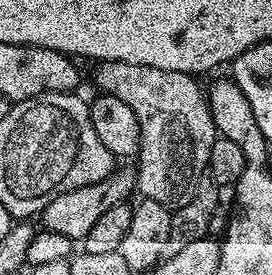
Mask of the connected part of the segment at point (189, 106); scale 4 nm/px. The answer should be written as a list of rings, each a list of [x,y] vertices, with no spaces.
[[[104,61],[95,69],[98,70],[94,73],[94,81],[99,85],[99,90],[101,90],[102,93],[110,93],[116,99],[128,103],[128,107],[132,107],[132,111],[140,123],[140,143],[142,146],[139,147],[136,158],[136,172],[138,175],[138,183],[136,186],[137,192],[141,194],[142,197],[147,197],[156,203],[165,205],[166,208],[171,211],[184,207],[188,203],[192,203],[192,199],[196,195],[198,183],[207,172],[208,155],[212,155],[212,143],[216,136],[212,115],[210,114],[210,105],[207,101],[207,94],[204,92],[204,89],[198,86],[199,78],[188,73],[181,73],[180,71],[164,71],[160,67],[146,67],[144,65],[126,63],[124,61]]]

